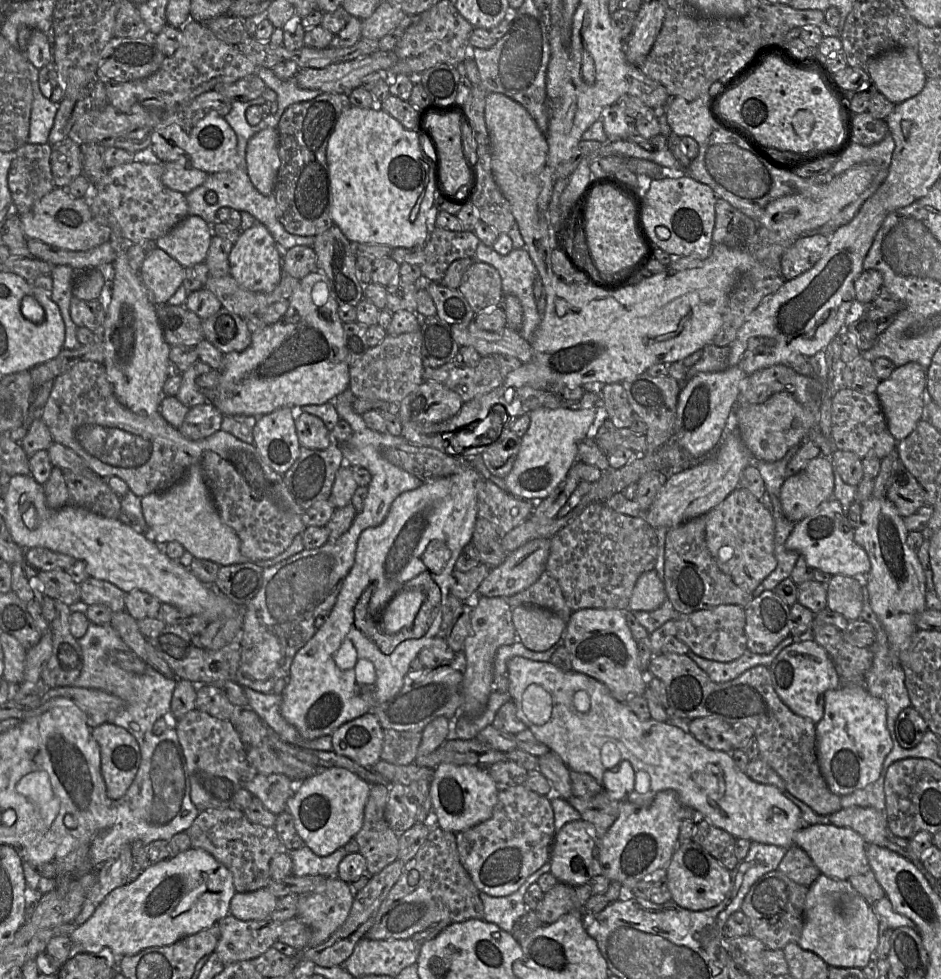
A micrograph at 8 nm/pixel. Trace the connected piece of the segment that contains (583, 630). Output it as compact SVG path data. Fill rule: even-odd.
M584 608L572 612L563 634L564 646L571 658L573 671L585 674L603 683L612 695L625 703L632 696L644 694L648 675L638 664L637 641L628 627L623 610Z

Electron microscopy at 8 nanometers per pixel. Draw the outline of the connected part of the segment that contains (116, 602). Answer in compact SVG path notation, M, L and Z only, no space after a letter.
M90 577L79 584L81 599L84 605L104 605L113 613L125 611L126 593L110 582Z

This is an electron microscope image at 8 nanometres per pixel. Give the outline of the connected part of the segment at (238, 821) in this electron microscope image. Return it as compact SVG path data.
M233 807L200 811L186 832L192 847L208 851L231 871L235 889L241 893L267 887L272 857L285 852L273 827L252 823L243 812Z

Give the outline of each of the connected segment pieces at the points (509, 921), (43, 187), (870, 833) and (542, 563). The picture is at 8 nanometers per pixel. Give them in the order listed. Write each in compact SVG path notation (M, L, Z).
M549 862L531 874L516 892L508 896L493 897L480 892L484 906L484 921L496 924L505 932L511 933L518 919L528 911L532 911L525 905L524 895L529 886L536 883L544 873L550 873Z
M26 143L15 151L7 182L17 215L23 216L55 187L50 144Z
M842 807L829 816L829 821L839 827L851 828L858 832L866 844L885 847L888 839L886 815L872 807Z
M537 538L528 541L510 552L499 566L492 568L489 575L479 585L477 593L485 597L508 598L527 589L547 570L549 552L550 538Z

